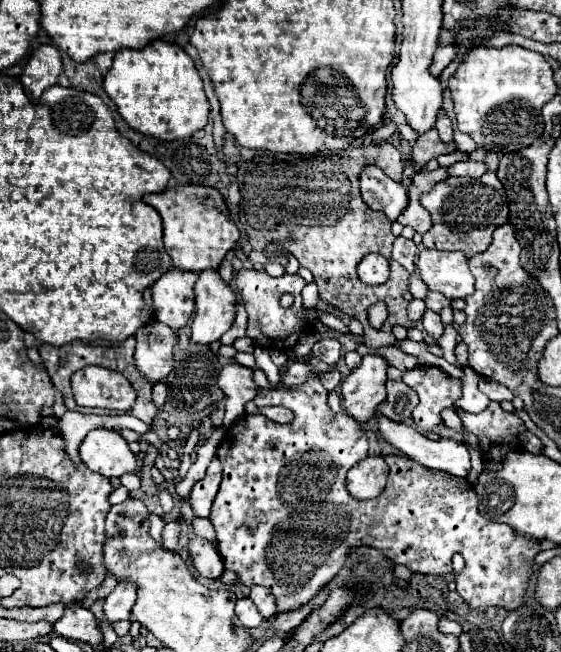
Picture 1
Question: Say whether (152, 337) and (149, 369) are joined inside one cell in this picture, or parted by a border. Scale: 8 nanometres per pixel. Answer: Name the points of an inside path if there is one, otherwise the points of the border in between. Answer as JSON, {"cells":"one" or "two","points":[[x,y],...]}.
{"cells":"one","points":[[152,359]]}

